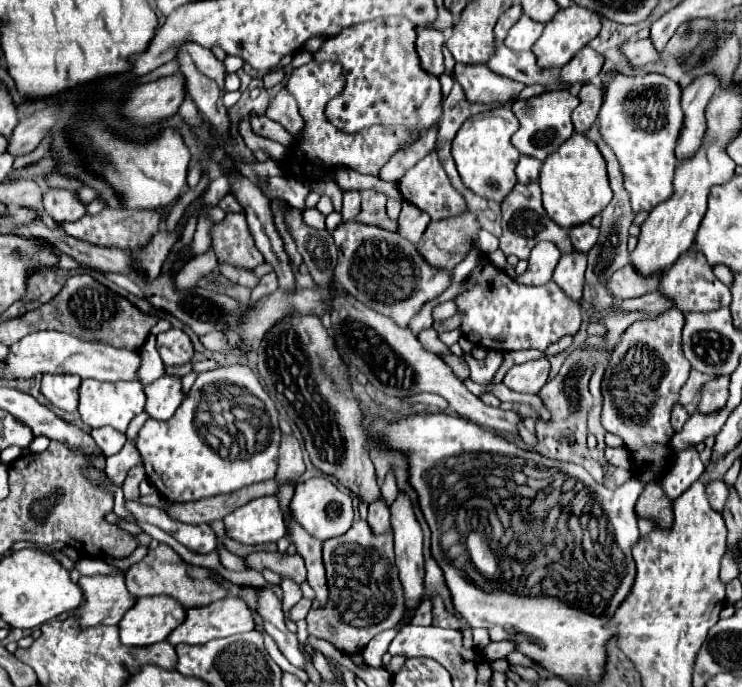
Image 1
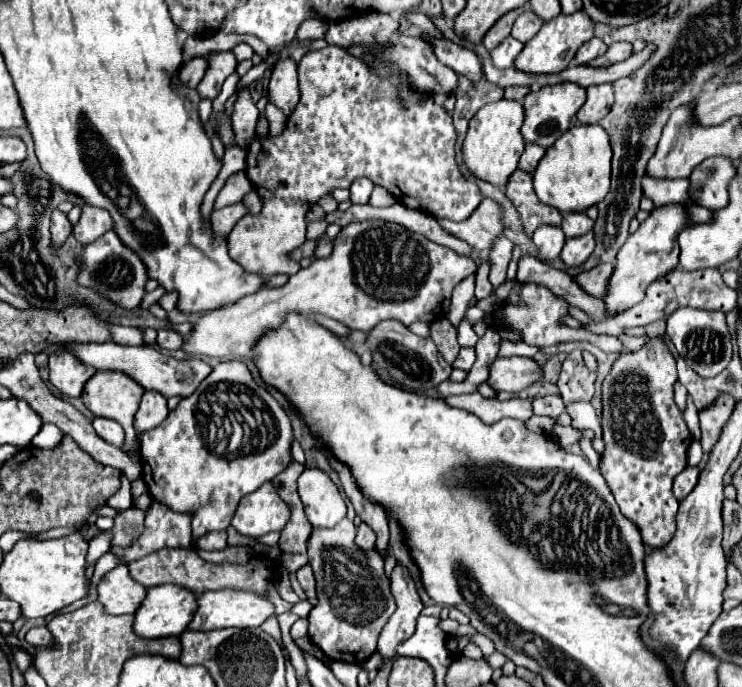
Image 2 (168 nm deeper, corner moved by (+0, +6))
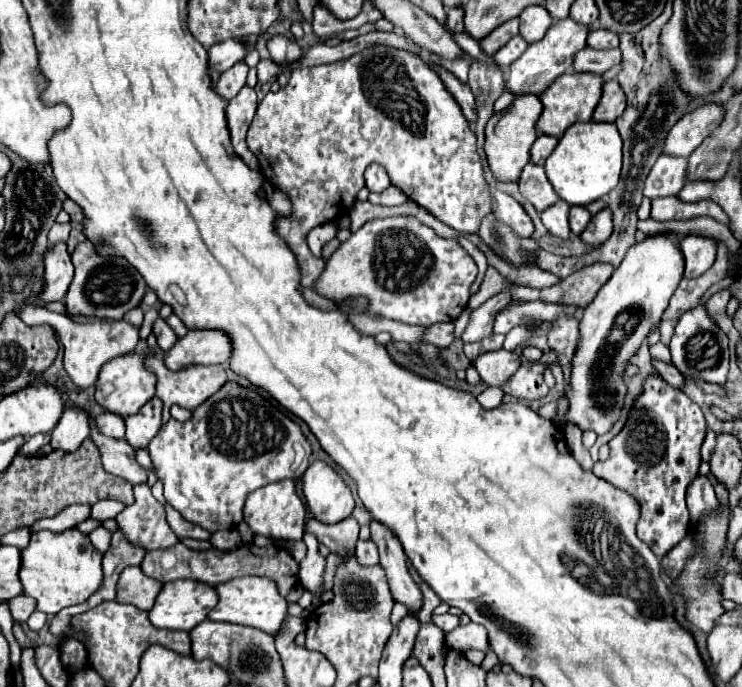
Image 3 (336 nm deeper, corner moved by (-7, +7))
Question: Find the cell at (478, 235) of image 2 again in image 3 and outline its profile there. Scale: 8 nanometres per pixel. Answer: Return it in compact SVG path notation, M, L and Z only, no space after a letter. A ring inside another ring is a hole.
M497 190L493 192L493 198L495 198L495 208L493 208L495 218L501 224L511 226L517 236L529 238L533 234L533 222L525 214L525 210L521 208L521 204L517 200L513 200L509 194L497 192Z

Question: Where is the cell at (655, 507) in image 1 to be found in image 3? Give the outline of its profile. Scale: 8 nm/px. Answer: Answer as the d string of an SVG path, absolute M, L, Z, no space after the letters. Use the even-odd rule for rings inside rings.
M649 374L643 382L639 396L635 398L629 410L629 418L623 430L609 442L609 448L611 448L609 458L605 462L597 460L593 466L595 476L607 480L615 488L629 492L639 502L641 516L637 522L637 536L645 544L649 544L649 548L657 558L663 558L689 532L689 510L685 506L685 488L699 472L699 464L701 464L699 450L705 438L705 430L707 426L705 426L701 408L693 400L689 400L685 392L667 384L659 374Z

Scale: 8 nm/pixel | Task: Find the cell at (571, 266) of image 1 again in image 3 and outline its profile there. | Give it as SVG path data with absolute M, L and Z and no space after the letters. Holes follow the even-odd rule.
M603 208L599 214L595 214L589 222L589 226L583 230L579 236L585 244L591 244L591 248L601 246L613 232L613 222L611 222L611 212Z

